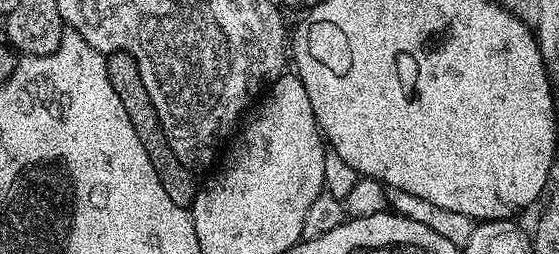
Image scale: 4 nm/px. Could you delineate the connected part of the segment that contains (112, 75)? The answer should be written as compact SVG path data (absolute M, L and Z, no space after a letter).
M126 52L112 53L107 59L107 78L111 82L111 90L115 90L115 94L119 94L119 102L123 102L123 110L127 110L127 118L131 118L131 126L135 126L135 135L139 137L139 142L143 142L143 150L147 150L147 158L151 158L151 166L155 166L155 174L159 174L159 182L163 182L163 190L167 190L167 194L171 198L171 202L175 202L175 206L192 209L193 200L197 196L199 180L197 181L193 177L196 176L194 169L188 168L186 164L179 162L179 158L175 158L175 150L171 150L171 142L167 142L167 134L163 134L163 126L159 122L159 110L155 110L155 102L151 102L151 94L147 94L147 86L143 86L143 78L139 78L139 66L135 62L135 58L129 56Z

